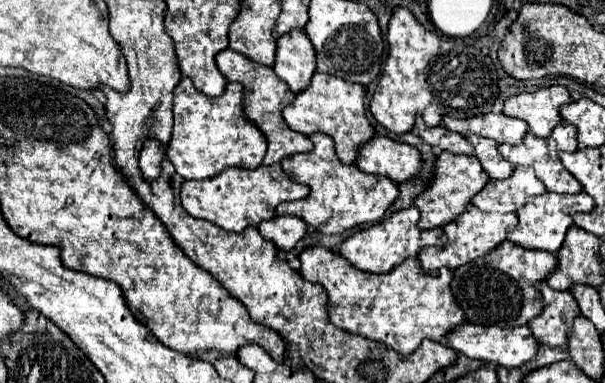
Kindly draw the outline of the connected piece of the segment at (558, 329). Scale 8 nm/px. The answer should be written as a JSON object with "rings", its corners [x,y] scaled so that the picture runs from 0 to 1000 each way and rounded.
{"rings":[[[902,734],[889,739],[889,760],[899,786],[899,812],[893,828],[879,833],[873,854],[879,859],[889,896],[909,906],[932,906],[939,896],[945,843],[959,822],[955,791],[949,786],[942,760],[909,755]]]}

